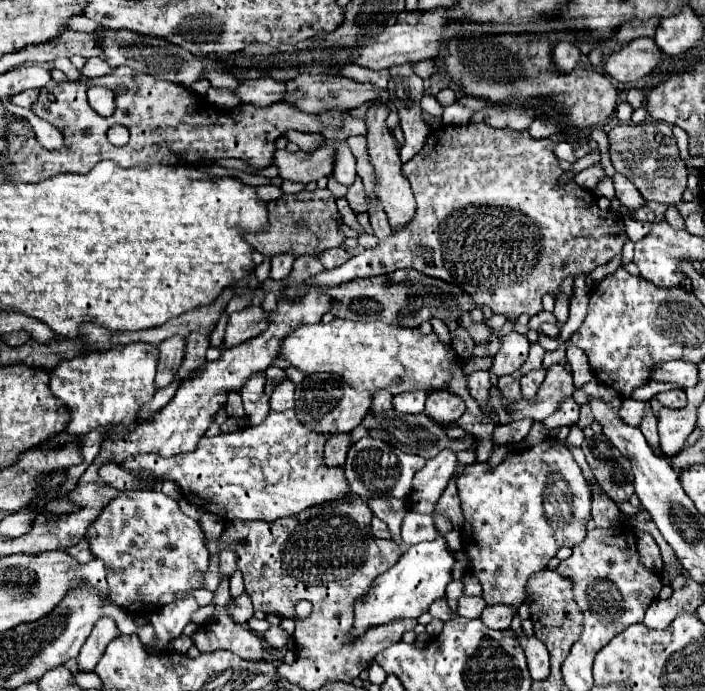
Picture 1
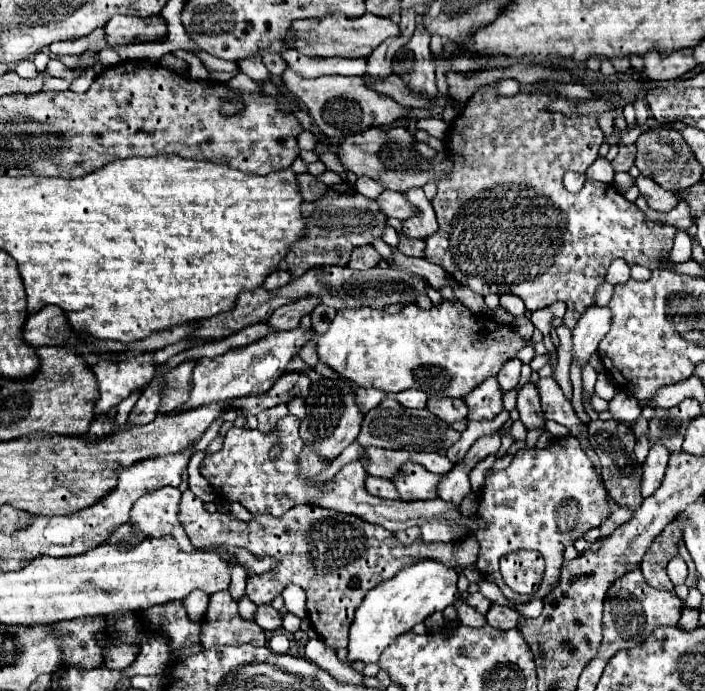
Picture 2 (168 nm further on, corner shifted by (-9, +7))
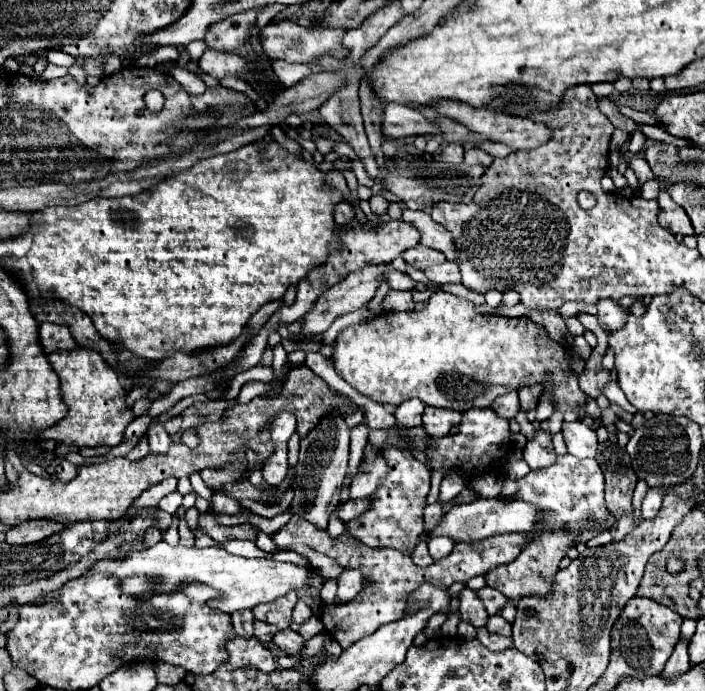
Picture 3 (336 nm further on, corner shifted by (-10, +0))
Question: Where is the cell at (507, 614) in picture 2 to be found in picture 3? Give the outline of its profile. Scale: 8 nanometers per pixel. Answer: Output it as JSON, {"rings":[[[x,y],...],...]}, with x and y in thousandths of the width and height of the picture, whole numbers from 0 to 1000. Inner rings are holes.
{"rings":[[[698,890],[692,896],[692,902],[689,902],[689,910],[695,916],[706,916],[706,919],[715,919],[715,922],[726,919],[726,904],[715,893],[709,893],[709,890]]]}

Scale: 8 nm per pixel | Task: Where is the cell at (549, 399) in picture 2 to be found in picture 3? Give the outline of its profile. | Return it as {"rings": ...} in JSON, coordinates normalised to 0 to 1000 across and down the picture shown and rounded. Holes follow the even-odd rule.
{"rings":[[[814,609],[814,612],[800,612],[800,635],[803,635],[803,647],[806,647],[806,656],[820,661],[820,664],[831,664],[831,661],[845,661],[845,650],[848,650],[848,635],[845,635],[845,627],[823,612],[823,609]]]}

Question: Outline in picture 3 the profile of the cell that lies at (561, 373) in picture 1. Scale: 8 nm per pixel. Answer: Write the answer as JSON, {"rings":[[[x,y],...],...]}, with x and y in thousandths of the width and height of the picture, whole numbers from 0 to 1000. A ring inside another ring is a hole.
{"rings":[[[851,433],[848,436],[848,462],[862,470],[862,479],[874,479],[879,473],[885,473],[885,465],[891,462],[894,447],[882,444],[877,436],[871,433]]]}

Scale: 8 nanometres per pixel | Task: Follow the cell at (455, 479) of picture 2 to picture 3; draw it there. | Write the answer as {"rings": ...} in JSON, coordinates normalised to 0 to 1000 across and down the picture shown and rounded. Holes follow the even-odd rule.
{"rings":[[[621,725],[618,728],[613,728],[613,731],[604,731],[604,737],[601,737],[601,773],[613,768],[616,763],[624,754],[624,748],[630,745],[630,731],[624,731]]]}

